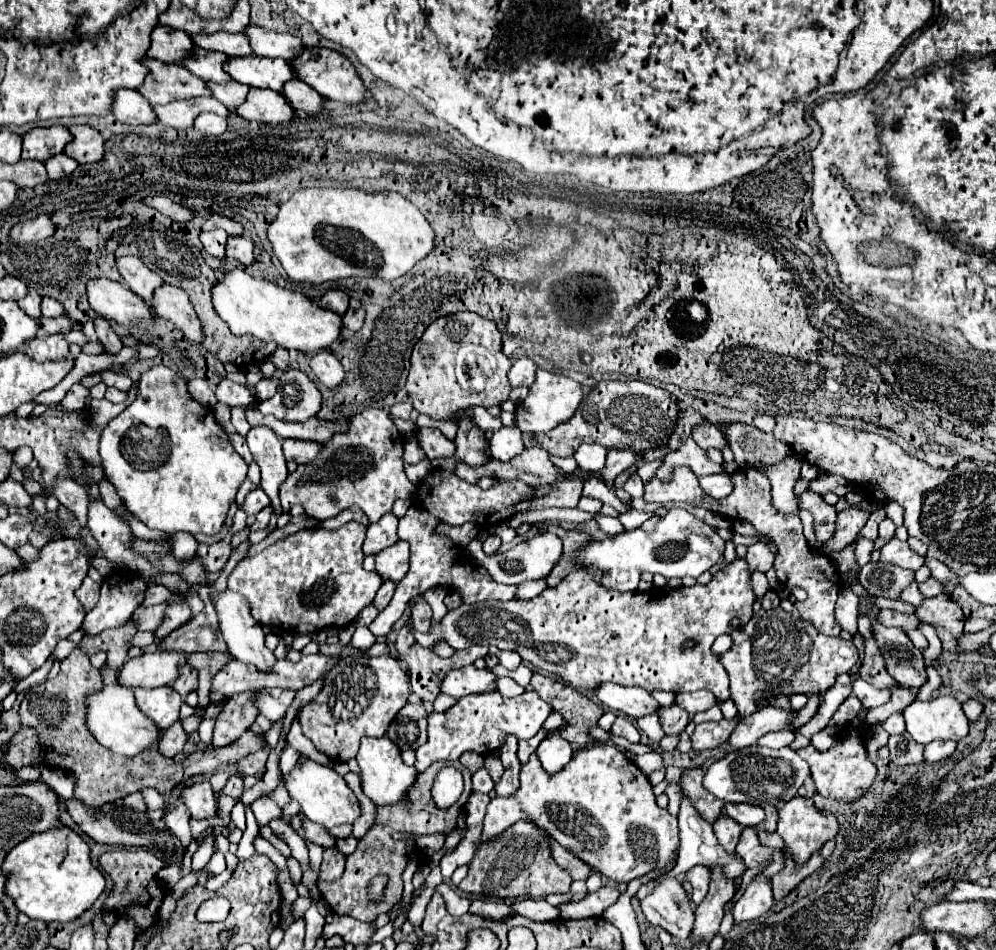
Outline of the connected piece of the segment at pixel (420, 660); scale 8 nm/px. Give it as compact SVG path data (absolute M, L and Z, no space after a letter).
M404 626L396 638L396 650L404 662L410 666L410 684L412 690L422 698L434 702L438 696L438 682L446 678L450 670L464 668L472 664L476 658L484 658L488 654L488 646L470 646L466 650L456 652L450 658L436 656L430 648L422 648L412 638L410 630Z

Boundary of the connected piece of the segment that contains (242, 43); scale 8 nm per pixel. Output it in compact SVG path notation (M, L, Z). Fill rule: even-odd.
M214 32L214 34L192 34L194 46L204 50L216 50L226 56L248 56L252 48L248 44L246 34L230 34L230 32Z

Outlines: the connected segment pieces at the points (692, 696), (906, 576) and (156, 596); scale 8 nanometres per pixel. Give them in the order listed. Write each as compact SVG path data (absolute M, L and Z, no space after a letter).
M698 690L698 692L682 692L682 694L676 694L676 700L678 704L690 714L698 714L698 712L704 712L708 708L712 708L717 703L715 696L709 690Z
M878 560L862 566L858 580L870 594L896 600L896 596L900 596L900 592L914 580L914 572Z
M150 584L146 598L144 598L144 606L154 606L154 604L162 604L166 600L174 600L176 602L185 602L185 598L181 595L170 592L166 586L162 584Z

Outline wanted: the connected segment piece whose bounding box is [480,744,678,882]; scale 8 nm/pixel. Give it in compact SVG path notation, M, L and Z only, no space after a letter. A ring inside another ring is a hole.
M592 744L576 750L560 774L546 774L538 756L532 754L520 770L518 792L490 800L480 844L500 836L518 820L532 822L614 882L630 882L652 870L668 868L678 852L676 816L658 808L646 774L614 744Z

